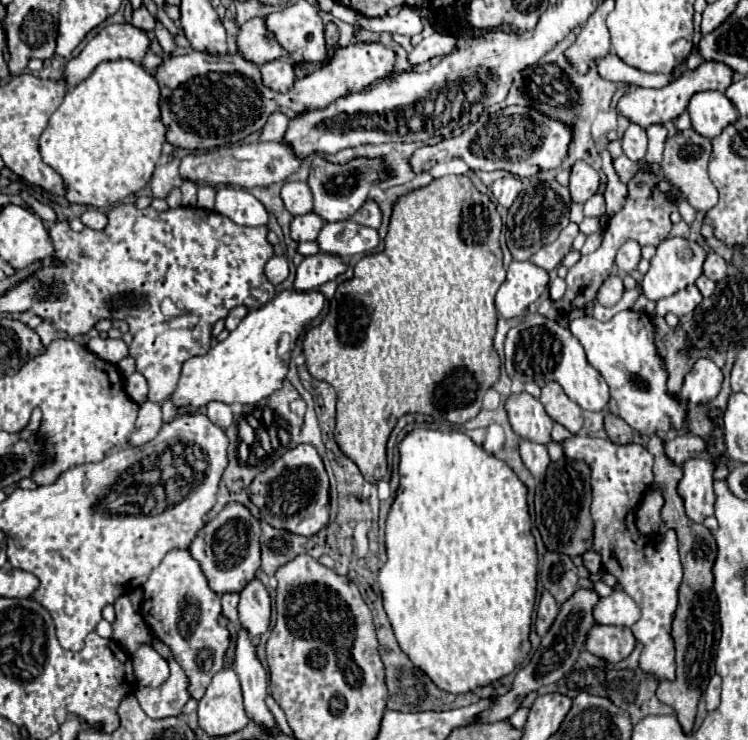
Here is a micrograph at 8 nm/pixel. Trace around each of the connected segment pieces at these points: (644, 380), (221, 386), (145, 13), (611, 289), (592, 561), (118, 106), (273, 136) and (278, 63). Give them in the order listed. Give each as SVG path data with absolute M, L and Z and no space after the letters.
M620 311L606 323L584 315L570 321L570 331L584 345L590 365L606 379L610 395L620 405L620 417L642 435L656 435L668 427L682 427L688 405L678 403L666 391L666 373L654 345L654 325L648 315L636 311Z
M288 289L278 293L268 305L262 309L250 311L242 323L228 335L228 339L220 341L212 347L204 357L192 357L182 365L182 375L176 391L172 393L174 405L186 407L202 407L208 401L224 401L224 403L256 403L274 391L282 389L284 377L288 373L286 361L276 353L276 343L282 333L288 333L294 341L302 335L304 327L320 315L324 309L324 295L314 291L296 291Z
M142 5L140 9L136 9L136 11L134 11L132 25L136 25L138 29L144 29L144 31L152 33L152 25L154 25L154 23L156 23L156 21L154 21L152 13L146 9L146 5Z
M610 275L610 277L602 283L602 287L598 289L598 301L600 301L604 307L614 307L614 305L622 299L624 291L626 291L626 289L624 289L622 279L616 277L616 275Z
M588 549L588 551L582 555L582 559L584 559L584 565L588 567L590 573L596 573L596 571L602 567L602 563L600 563L600 553L594 551L594 549Z
M116 59L100 63L90 77L66 93L62 105L54 111L40 137L40 155L44 163L64 177L68 185L66 199L70 203L108 209L124 197L140 191L152 179L164 143L166 127L160 121L160 87L154 75L140 63Z
M272 113L260 133L258 141L284 141L284 135L288 131L288 117L282 113Z
M284 59L268 61L260 67L260 71L262 71L264 85L268 85L270 89L276 89L276 91L288 91L296 79L292 63L284 61Z

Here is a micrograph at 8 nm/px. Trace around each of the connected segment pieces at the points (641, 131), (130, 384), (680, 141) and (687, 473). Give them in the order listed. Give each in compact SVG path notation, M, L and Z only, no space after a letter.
M630 123L628 129L624 131L624 137L622 137L624 155L626 155L628 159L632 159L634 163L636 163L636 161L642 161L644 155L646 155L646 147L648 147L646 129L640 127L638 123Z
M134 371L132 375L128 375L128 379L126 379L126 391L128 391L128 395L136 403L144 403L146 401L146 395L148 395L146 377L142 373L138 373L138 371Z
M694 129L678 131L674 137L670 137L666 141L666 147L664 147L662 173L664 173L664 177L668 177L668 181L672 181L672 185L676 185L684 193L686 201L696 211L708 211L718 201L718 191L716 191L712 179L708 177L708 159L710 159L710 155L712 155L710 139L702 137Z
M688 459L682 469L684 477L678 483L678 495L684 501L686 515L696 523L702 523L708 515L714 515L716 465L712 459Z

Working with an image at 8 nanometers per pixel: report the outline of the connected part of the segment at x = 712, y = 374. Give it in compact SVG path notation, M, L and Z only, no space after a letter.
M698 359L694 369L684 379L682 395L694 405L710 403L720 393L722 379L724 379L724 375L712 359Z

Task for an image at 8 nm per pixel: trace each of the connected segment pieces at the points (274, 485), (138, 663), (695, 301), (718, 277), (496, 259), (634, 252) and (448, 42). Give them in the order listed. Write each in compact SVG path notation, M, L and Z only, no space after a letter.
M298 445L284 453L272 467L250 485L250 499L260 507L262 517L276 529L288 529L298 535L314 535L328 523L328 475L318 451L312 445Z
M148 645L140 647L140 649L132 655L132 663L134 663L134 673L136 673L138 685L160 687L160 685L170 677L168 661L162 659L162 657L160 657L152 647L148 647Z
M688 285L686 289L674 293L672 297L666 297L666 299L660 299L658 301L658 307L656 307L656 315L666 315L668 311L672 311L674 315L682 317L686 313L692 313L702 301L702 293L698 291L696 285Z
M708 253L708 261L704 263L704 275L712 281L722 281L728 275L726 261L716 253Z
M446 175L446 177L434 179L428 187L410 191L408 195L400 197L394 203L392 221L390 221L388 235L386 235L386 249L382 253L366 255L362 261L356 263L354 277L336 289L336 295L330 301L330 311L324 317L324 321L306 333L304 357L306 357L306 367L308 367L310 375L314 379L330 383L338 393L338 415L336 415L334 439L336 439L340 451L358 465L358 469L366 481L378 483L388 473L386 443L388 443L388 437L390 437L396 421L402 415L426 413L426 415L462 425L468 419L478 415L478 411L482 409L484 393L500 379L500 359L492 347L492 339L496 333L496 321L498 321L498 311L494 307L494 295L496 295L498 287L502 285L502 281L506 279L506 269L502 265L502 249L500 249L500 229L502 229L502 221L496 211L496 205L488 199L488 195L478 193L466 175Z
M626 241L620 249L618 249L618 255L616 255L616 265L618 269L630 273L636 269L640 261L640 245L636 241Z
M434 33L426 39L422 39L410 53L408 53L408 63L410 65L418 65L424 63L436 55L446 55L456 47L456 39L450 35L442 35L442 33Z

